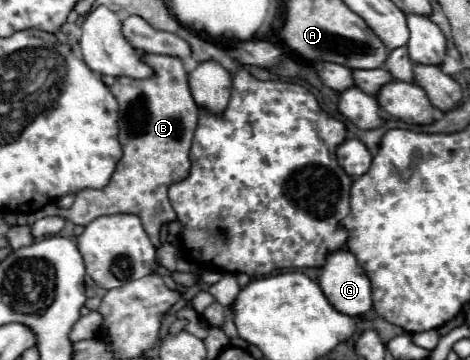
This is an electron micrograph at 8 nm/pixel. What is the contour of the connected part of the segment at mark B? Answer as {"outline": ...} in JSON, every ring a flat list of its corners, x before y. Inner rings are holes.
{"outline":[[138,53,142,57,142,61,146,65,150,65,154,69,154,75,148,79,132,79,132,77,118,77,114,81,114,85,110,87,112,95,116,97,118,105,120,105,120,145,122,145,122,159,116,163,114,175,110,179,110,183,104,189,82,189,76,195,76,201,70,209,60,209,55,204,50,203,42,209,28,215,28,224,32,225,39,218,51,215,60,215,64,219,74,221,76,225,88,225,90,221,94,221,96,217,102,215,116,215,116,213,128,213,128,215,136,215,140,217,150,241,158,247,160,239,160,227,168,221,176,219,176,213,168,201,168,187,174,181,180,181,188,175,190,171,190,159,188,159,188,151,190,151,190,143,198,125,198,105,192,99,190,87,188,87,188,73,182,65,182,61,178,57,170,57,170,55,150,55,150,53]]}

